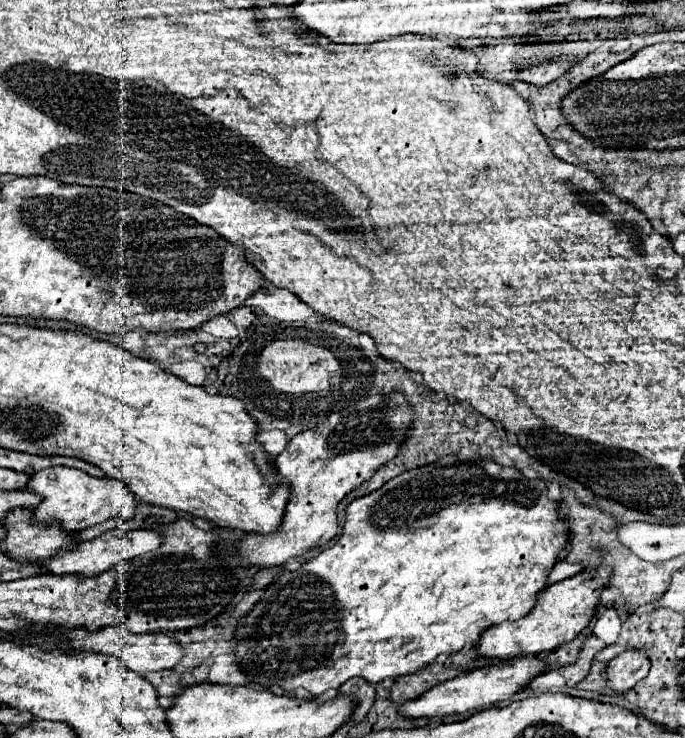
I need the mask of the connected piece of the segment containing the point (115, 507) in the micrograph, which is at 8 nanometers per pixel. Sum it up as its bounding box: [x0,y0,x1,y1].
[24,466,136,530]

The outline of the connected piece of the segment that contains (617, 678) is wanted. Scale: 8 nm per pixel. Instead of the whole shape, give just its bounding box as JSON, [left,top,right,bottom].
[606,650,650,692]

